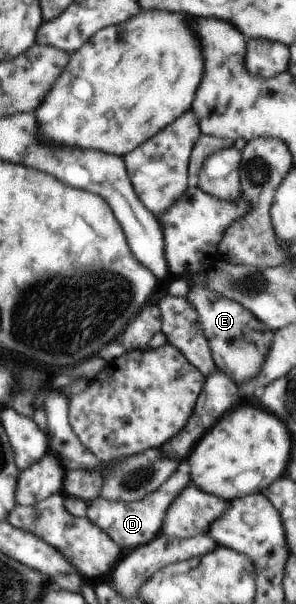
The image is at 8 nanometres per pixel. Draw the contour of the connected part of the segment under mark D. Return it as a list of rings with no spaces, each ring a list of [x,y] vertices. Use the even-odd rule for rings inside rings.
[[[176,470],[156,491],[144,496],[141,500],[131,502],[112,501],[99,496],[88,501],[86,517],[93,524],[97,524],[105,534],[109,534],[124,553],[130,552],[141,545],[146,545],[160,533],[166,510],[173,499],[189,483],[191,483],[189,474],[183,474],[183,472]]]

